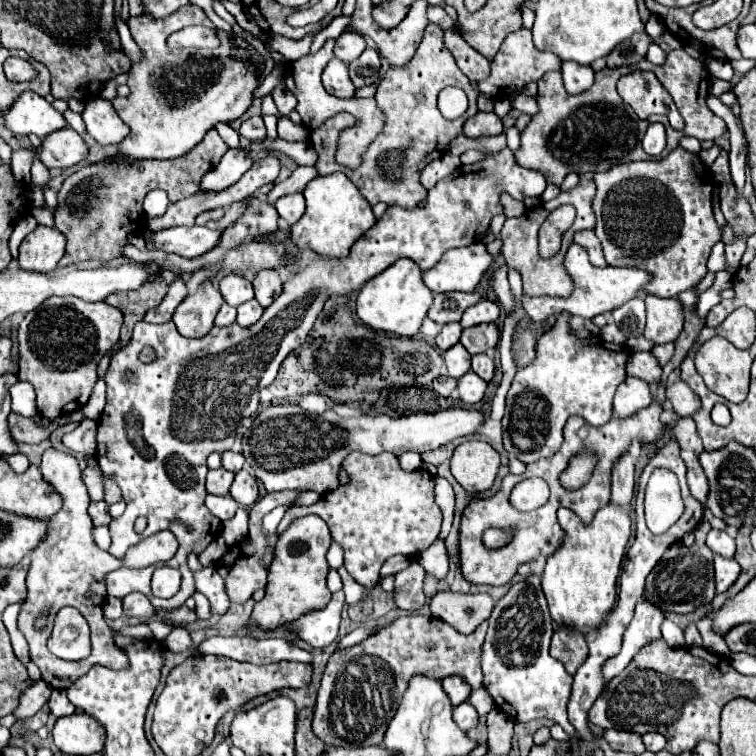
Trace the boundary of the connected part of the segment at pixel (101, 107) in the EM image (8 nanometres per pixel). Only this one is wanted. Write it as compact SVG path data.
M93 98L85 104L85 110L81 114L87 126L87 134L101 146L119 144L129 134L129 128L113 110L115 108L111 108L109 100Z

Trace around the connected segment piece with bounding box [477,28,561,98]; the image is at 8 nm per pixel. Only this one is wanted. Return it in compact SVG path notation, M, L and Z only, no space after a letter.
M519 28L517 32L511 32L505 42L501 44L497 56L491 62L491 76L487 80L481 80L477 84L479 92L489 96L489 98L497 98L497 96L511 96L515 90L523 88L529 82L537 82L545 72L549 70L559 70L561 68L561 60L551 54L551 52L541 52L535 48L533 40L531 40L531 30L527 28Z

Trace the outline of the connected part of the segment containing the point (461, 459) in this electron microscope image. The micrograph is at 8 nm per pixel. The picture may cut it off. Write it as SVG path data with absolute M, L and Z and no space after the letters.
M463 442L451 458L451 474L467 492L483 492L493 486L499 470L499 454L485 442Z

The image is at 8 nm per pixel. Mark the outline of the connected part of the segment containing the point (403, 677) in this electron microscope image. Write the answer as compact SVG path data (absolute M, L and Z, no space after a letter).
M409 614L393 620L381 632L357 646L335 650L317 692L311 722L313 734L327 746L361 748L381 744L387 724L391 722L391 716L395 716L395 708L415 672L423 672L437 680L459 676L469 682L473 690L481 688L483 672L479 668L479 646L485 640L485 632L487 622L465 636L433 616Z

